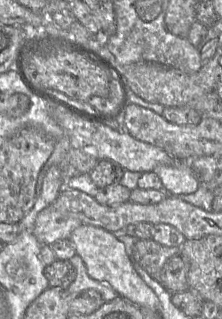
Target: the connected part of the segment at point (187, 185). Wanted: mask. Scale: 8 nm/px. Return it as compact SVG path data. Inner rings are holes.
M175 162L160 165L154 169L163 183L165 191L173 196L191 194L197 191L200 181L187 163Z

